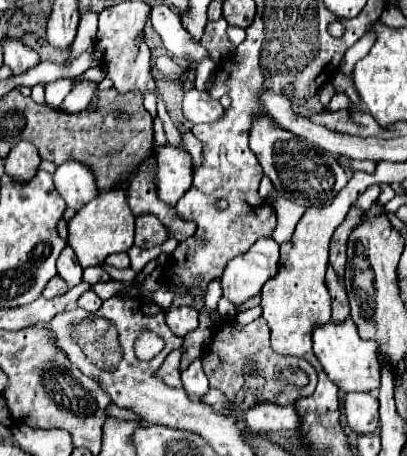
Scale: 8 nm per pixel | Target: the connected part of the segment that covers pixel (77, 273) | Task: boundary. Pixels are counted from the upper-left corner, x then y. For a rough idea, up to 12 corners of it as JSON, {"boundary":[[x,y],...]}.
{"boundary":[[65,247],[57,259],[57,273],[69,287],[83,281],[71,247]]}

